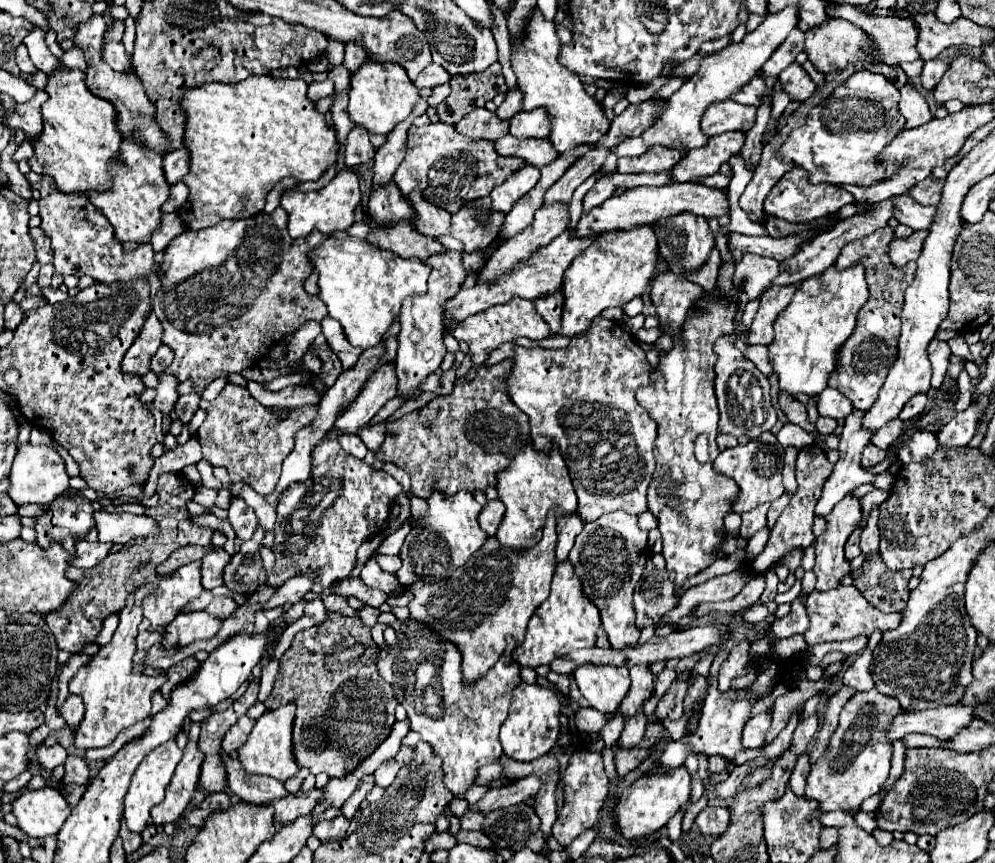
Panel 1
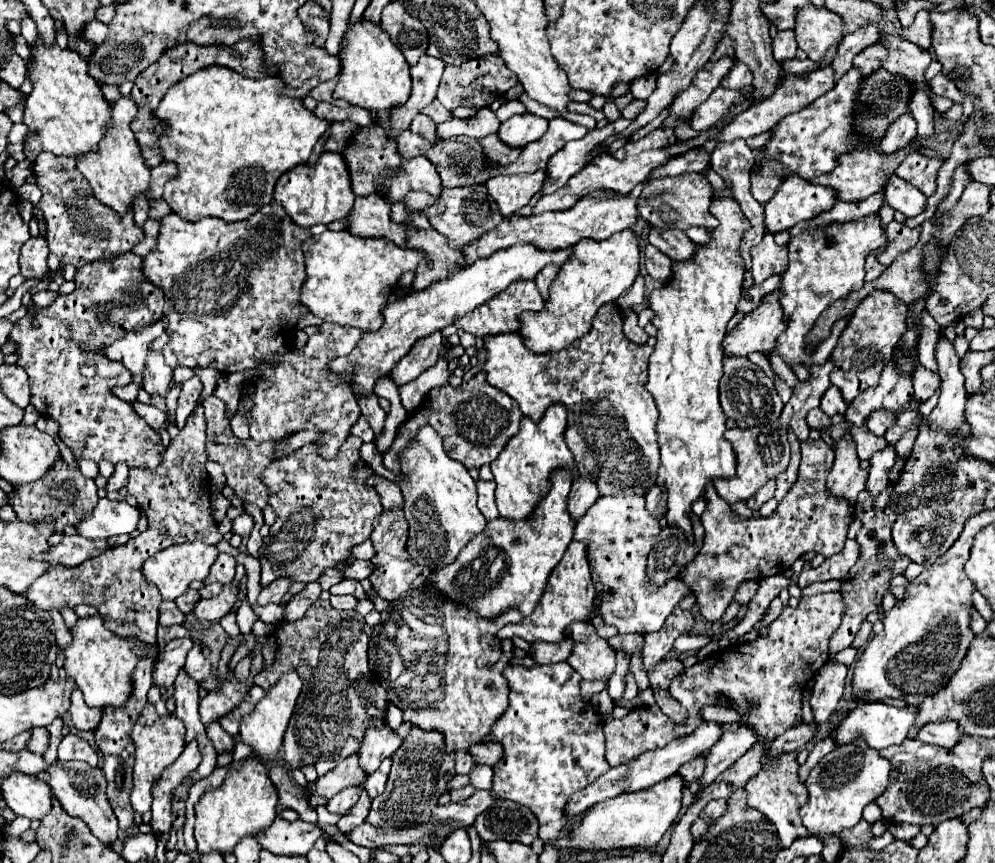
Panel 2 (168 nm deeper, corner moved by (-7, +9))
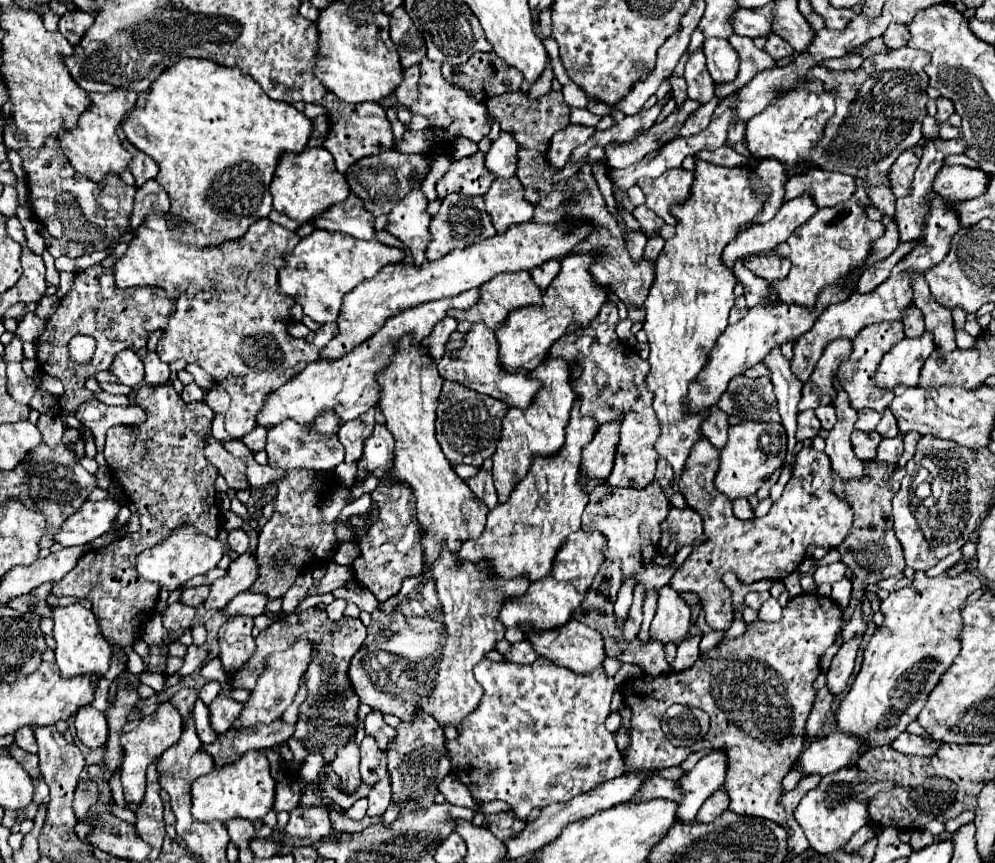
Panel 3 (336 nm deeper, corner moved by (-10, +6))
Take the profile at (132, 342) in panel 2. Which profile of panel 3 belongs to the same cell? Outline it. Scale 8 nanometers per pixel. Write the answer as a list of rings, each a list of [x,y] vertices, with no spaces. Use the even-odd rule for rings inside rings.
[[[133,349],[119,351],[109,371],[115,373],[119,381],[129,387],[139,387],[139,383],[143,381],[143,363],[141,363],[141,357]]]

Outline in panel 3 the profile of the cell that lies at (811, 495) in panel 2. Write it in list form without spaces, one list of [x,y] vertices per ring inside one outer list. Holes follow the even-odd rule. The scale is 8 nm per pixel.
[[[701,439],[697,447],[691,449],[685,473],[681,475],[681,491],[687,497],[691,509],[695,509],[703,519],[705,541],[695,545],[685,563],[675,571],[669,587],[677,593],[693,591],[701,597],[701,607],[705,611],[705,621],[715,631],[727,631],[733,623],[731,613],[731,589],[723,583],[723,575],[733,571],[741,583],[755,583],[761,579],[783,579],[797,571],[805,559],[809,545],[835,549],[849,535],[853,527],[853,509],[837,499],[831,491],[833,471],[825,451],[815,451],[811,445],[797,453],[793,463],[793,477],[785,485],[779,501],[773,503],[771,511],[761,519],[741,521],[731,511],[731,501],[715,489],[714,479],[719,467],[719,451]]]

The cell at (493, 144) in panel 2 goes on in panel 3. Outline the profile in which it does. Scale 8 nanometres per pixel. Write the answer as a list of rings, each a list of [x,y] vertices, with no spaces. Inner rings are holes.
[[[477,151],[471,157],[453,161],[451,169],[437,181],[437,193],[439,197],[445,197],[453,191],[465,197],[483,195],[493,183],[493,179],[495,175],[489,175],[489,171],[485,171],[485,153]]]

